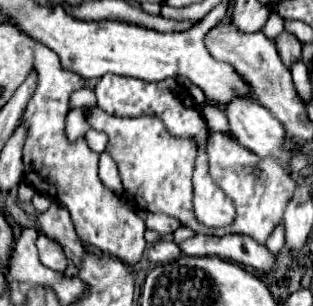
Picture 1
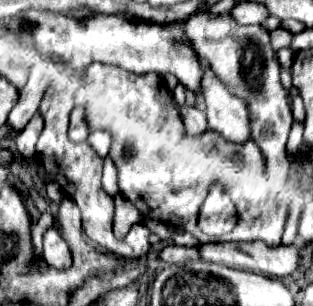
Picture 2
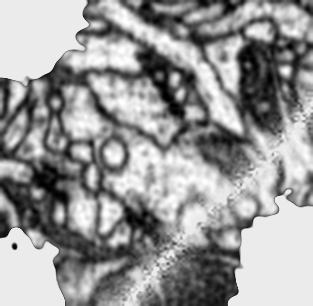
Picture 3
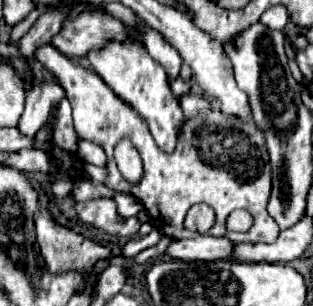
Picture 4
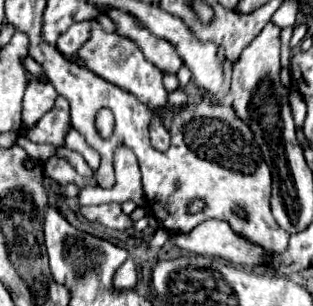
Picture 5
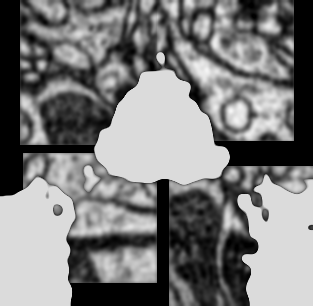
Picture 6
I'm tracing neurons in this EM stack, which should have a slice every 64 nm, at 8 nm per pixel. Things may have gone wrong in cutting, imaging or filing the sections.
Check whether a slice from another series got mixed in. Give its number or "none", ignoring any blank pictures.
none

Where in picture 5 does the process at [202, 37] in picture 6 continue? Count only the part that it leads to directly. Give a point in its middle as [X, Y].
[76, 36]

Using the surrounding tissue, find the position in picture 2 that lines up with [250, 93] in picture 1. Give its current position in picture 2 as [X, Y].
[232, 90]

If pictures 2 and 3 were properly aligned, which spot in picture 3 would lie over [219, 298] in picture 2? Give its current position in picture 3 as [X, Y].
[220, 287]

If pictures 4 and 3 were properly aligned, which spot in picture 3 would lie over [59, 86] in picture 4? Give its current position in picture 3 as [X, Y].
[48, 94]

